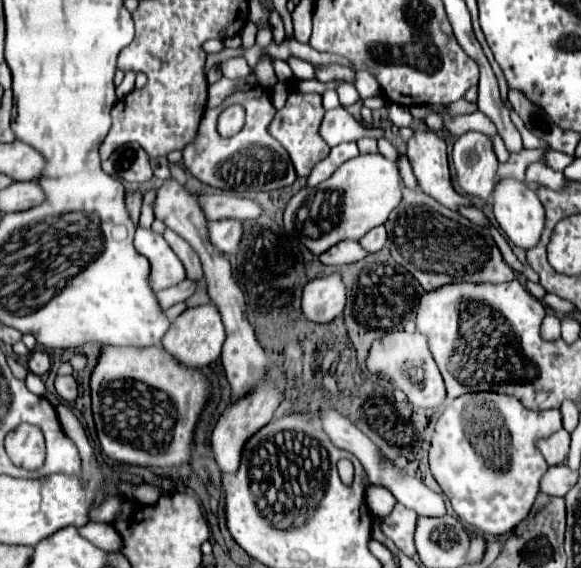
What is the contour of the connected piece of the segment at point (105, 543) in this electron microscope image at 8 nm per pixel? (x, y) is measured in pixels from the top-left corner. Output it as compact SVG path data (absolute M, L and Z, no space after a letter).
M88 522L88 526L80 528L80 534L104 552L118 552L122 544L118 532L112 526L100 522Z

